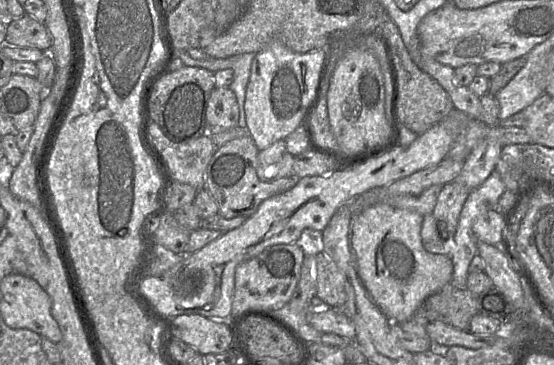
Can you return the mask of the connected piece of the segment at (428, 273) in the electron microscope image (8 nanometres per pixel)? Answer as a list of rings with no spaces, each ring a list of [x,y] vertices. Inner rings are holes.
[[[378,203],[363,210],[353,226],[352,245],[358,276],[374,303],[406,332],[428,337],[424,301],[450,283],[453,263],[447,255],[425,250],[421,239],[424,216],[409,209]]]

